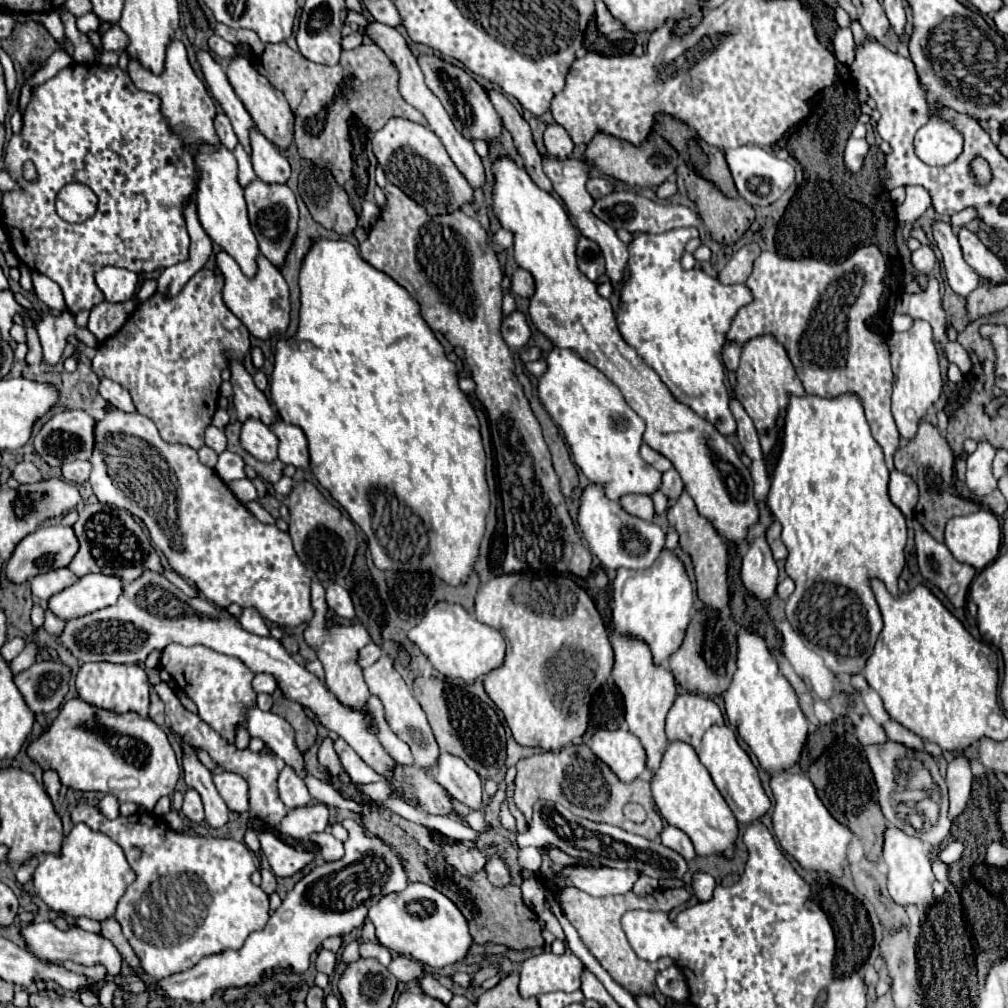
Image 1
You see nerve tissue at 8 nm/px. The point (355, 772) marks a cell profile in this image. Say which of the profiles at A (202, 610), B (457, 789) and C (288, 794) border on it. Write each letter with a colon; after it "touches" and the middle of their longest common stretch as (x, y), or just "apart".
A: touches (362, 758)
B: apart
C: apart

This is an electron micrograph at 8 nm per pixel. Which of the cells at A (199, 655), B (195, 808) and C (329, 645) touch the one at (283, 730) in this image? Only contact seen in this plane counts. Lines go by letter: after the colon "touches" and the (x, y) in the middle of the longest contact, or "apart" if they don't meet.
A: touches (244, 713)
B: apart
C: apart

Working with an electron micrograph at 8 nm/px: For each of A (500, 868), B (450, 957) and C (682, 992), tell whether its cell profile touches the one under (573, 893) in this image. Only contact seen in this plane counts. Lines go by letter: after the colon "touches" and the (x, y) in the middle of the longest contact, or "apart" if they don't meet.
A: apart
B: apart
C: touches (655, 980)

